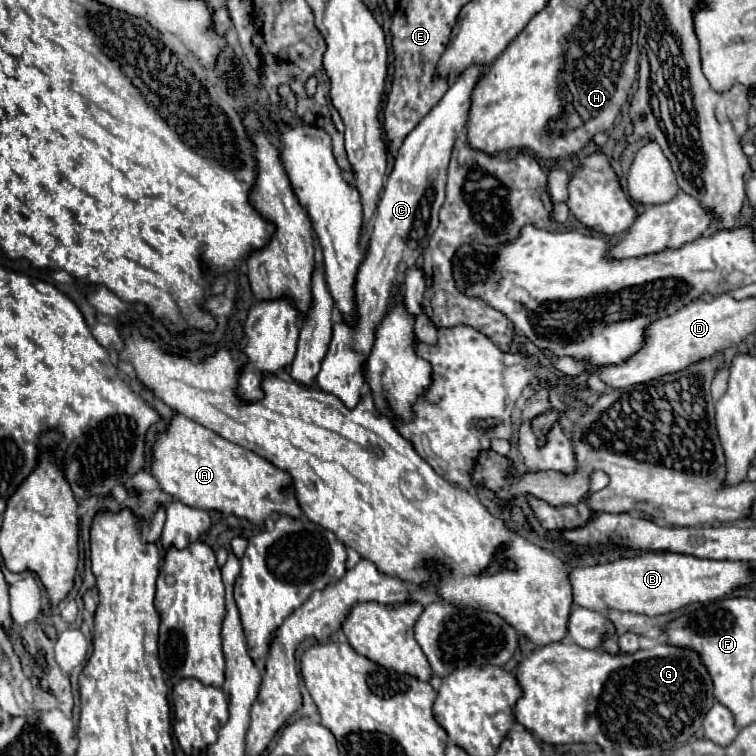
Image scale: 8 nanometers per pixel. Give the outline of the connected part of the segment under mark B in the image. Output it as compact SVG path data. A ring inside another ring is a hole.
M642 553L604 565L574 567L568 579L574 591L574 605L590 611L618 609L642 615L662 615L690 603L722 599L738 585L752 581L752 567L740 561L712 561L678 553Z

